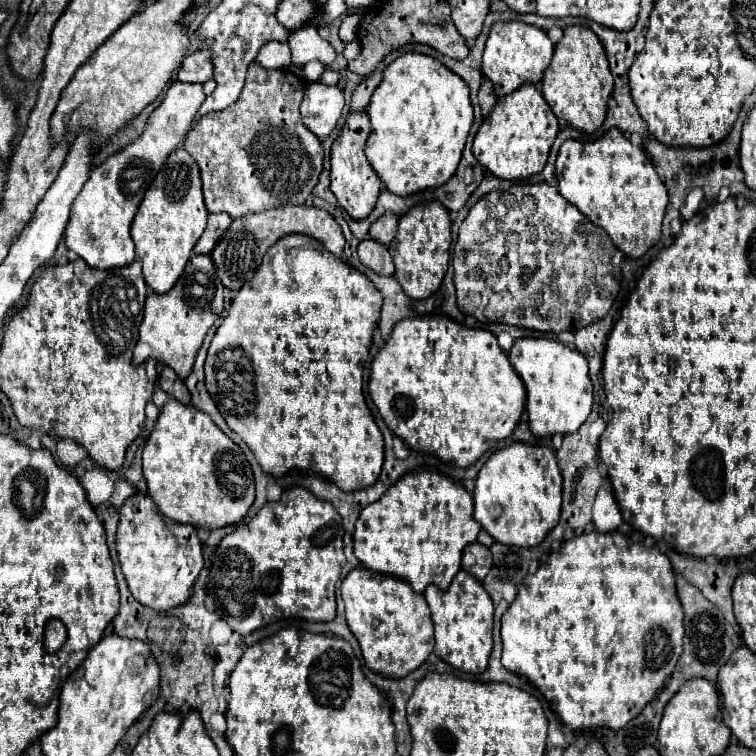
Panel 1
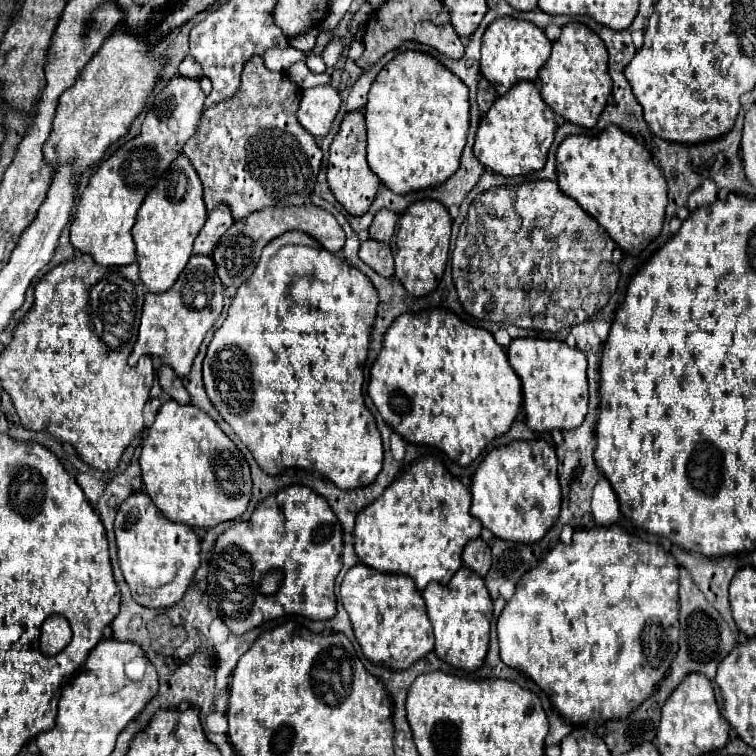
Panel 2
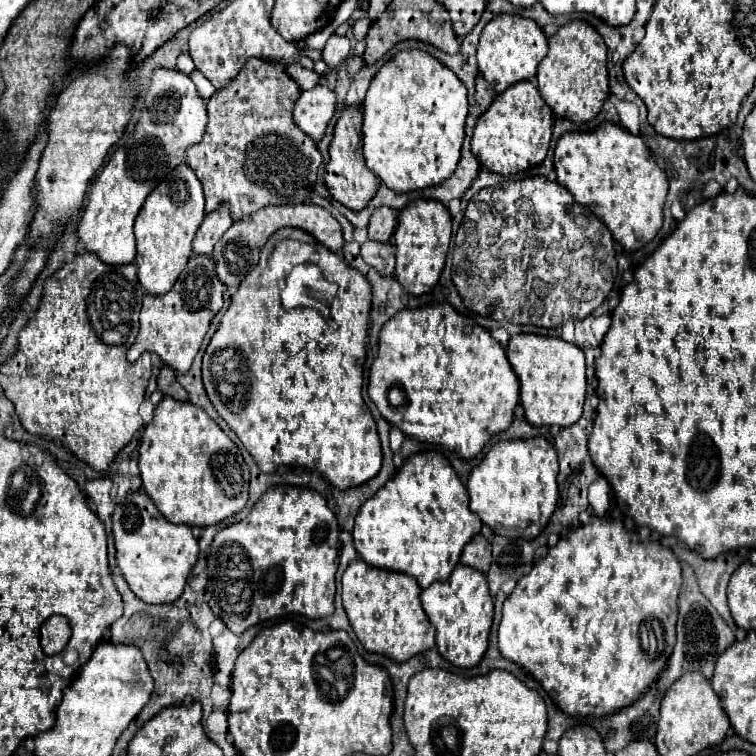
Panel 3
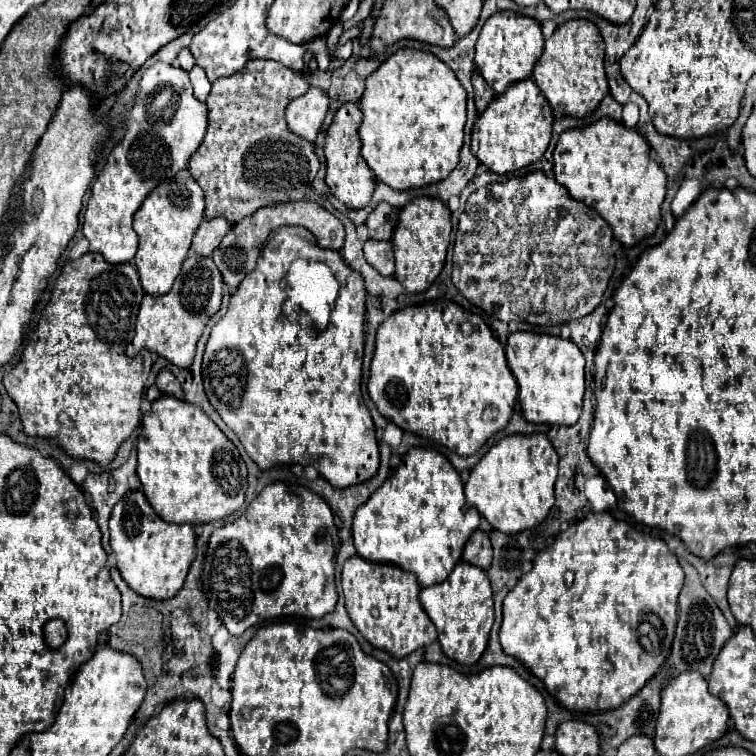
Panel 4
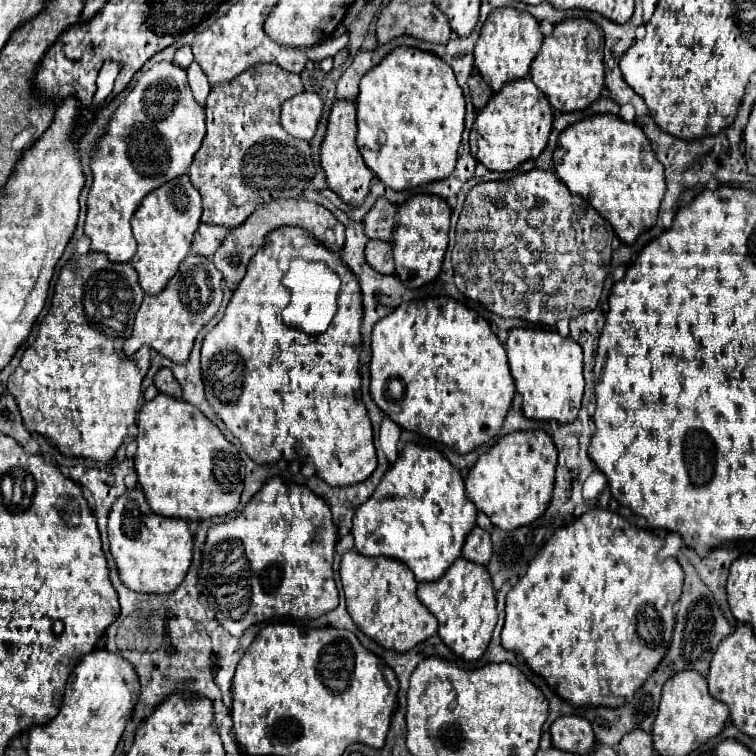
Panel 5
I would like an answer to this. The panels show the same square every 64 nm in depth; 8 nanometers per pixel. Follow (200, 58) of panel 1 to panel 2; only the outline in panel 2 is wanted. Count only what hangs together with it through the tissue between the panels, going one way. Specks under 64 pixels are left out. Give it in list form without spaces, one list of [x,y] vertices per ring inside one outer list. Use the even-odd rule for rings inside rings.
[[[186,56],[186,58],[180,62],[178,74],[180,74],[180,76],[186,76],[186,78],[200,78],[200,76],[204,76],[202,70],[200,70],[200,66],[194,62],[192,56]]]

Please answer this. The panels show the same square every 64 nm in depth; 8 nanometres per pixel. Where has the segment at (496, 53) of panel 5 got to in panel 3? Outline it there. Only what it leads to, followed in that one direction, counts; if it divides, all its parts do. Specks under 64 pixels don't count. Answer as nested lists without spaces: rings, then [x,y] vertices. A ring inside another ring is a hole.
[[[500,14],[494,16],[482,30],[478,42],[478,68],[484,80],[492,84],[496,94],[502,94],[516,82],[530,80],[536,74],[536,66],[548,52],[548,40],[540,26],[518,14]]]

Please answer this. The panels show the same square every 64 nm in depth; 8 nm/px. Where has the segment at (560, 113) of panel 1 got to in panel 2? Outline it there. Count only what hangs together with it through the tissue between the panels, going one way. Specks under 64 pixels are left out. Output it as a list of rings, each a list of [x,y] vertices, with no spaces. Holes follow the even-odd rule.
[[[580,22],[566,24],[560,38],[552,42],[550,58],[540,68],[538,86],[544,102],[554,110],[554,114],[572,124],[592,128],[612,92],[612,80],[608,76],[608,54],[600,36],[596,36]]]

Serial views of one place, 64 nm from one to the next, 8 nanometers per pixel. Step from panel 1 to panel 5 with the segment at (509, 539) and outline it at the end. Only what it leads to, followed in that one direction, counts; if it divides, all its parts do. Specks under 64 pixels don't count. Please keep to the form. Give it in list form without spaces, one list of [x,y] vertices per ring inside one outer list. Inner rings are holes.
[[[544,430],[510,432],[502,436],[470,468],[464,484],[468,498],[500,530],[514,530],[534,522],[550,504],[556,470],[556,446]]]

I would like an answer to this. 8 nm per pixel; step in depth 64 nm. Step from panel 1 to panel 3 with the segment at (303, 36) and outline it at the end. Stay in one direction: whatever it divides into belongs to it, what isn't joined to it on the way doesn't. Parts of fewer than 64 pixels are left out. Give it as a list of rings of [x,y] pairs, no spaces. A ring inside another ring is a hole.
[[[332,34],[326,42],[326,48],[324,48],[324,60],[330,68],[336,68],[340,66],[346,56],[350,54],[350,40],[346,36],[338,36],[338,34]]]

